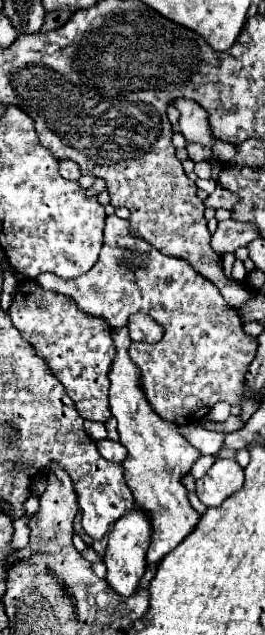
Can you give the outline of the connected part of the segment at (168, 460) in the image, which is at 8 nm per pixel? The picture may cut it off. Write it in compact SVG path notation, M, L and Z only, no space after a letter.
M118 327L112 329L116 357L110 367L110 411L118 421L120 443L128 449L128 457L122 463L126 473L126 483L134 493L134 501L138 509L146 509L150 513L152 523L152 543L146 553L148 563L158 563L176 549L196 527L200 515L192 509L186 497L186 487L180 483L184 473L190 471L192 463L198 459L198 451L180 435L178 425L162 421L142 393L142 375L138 373L136 365L130 361L128 347L132 343L128 329Z

